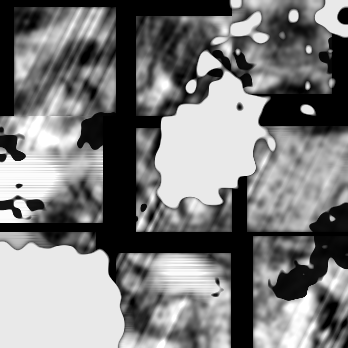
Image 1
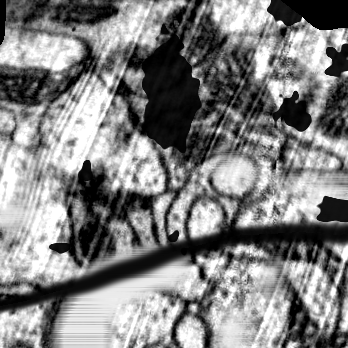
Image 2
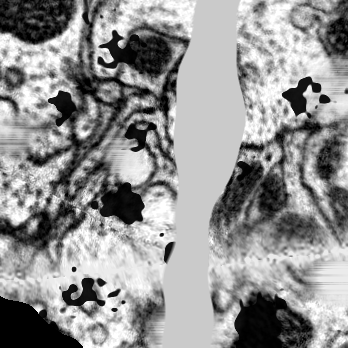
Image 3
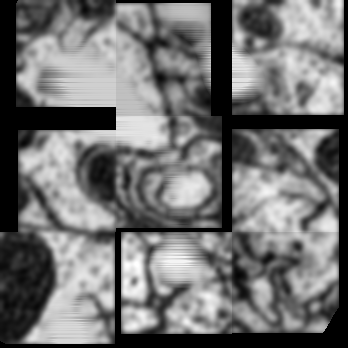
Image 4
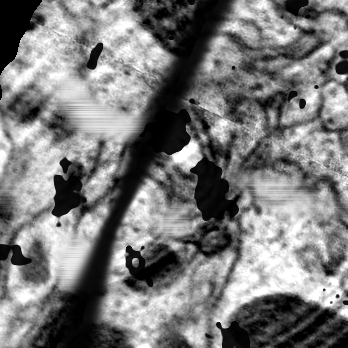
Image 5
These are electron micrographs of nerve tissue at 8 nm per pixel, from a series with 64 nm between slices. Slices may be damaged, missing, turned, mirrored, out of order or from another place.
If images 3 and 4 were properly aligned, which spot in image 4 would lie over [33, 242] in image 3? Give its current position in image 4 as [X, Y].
[243, 294]

